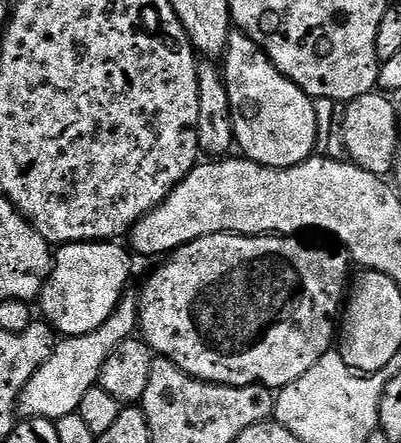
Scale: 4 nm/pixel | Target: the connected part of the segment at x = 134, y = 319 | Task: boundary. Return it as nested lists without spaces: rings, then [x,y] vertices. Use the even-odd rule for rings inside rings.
[[[131,293],[124,294],[123,300],[117,305],[117,309],[93,333],[84,335],[68,335],[56,342],[53,353],[33,377],[25,385],[25,389],[19,394],[18,414],[23,419],[49,419],[57,420],[61,417],[69,417],[76,414],[81,405],[81,400],[89,389],[97,386],[101,365],[105,365],[109,353],[121,345],[121,341],[132,338],[136,334],[139,325],[139,301]]]

